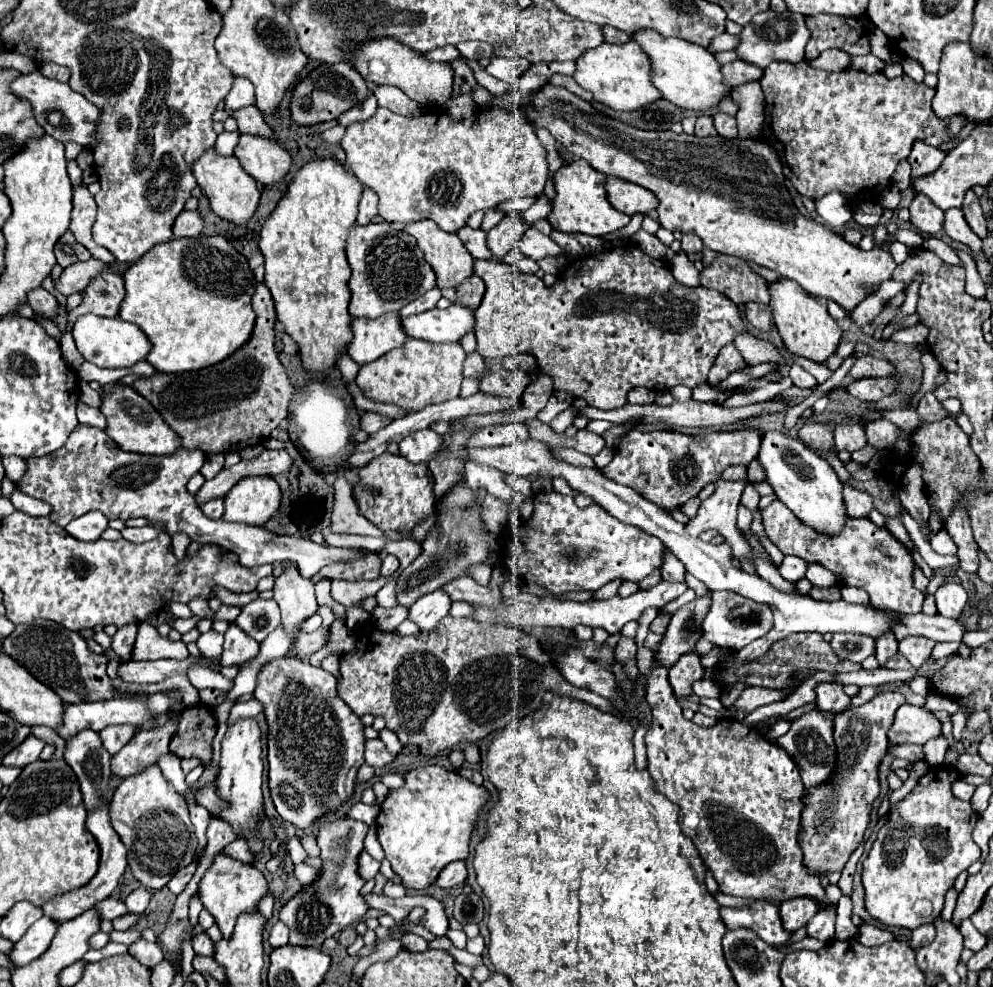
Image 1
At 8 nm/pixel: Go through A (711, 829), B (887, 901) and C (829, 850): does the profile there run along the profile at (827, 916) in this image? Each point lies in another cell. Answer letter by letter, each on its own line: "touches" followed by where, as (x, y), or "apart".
A: touches (826, 908)
B: apart
C: apart

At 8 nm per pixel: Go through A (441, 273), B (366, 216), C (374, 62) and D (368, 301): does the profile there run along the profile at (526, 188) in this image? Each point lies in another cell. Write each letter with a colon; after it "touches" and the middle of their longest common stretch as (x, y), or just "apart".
A: touches (434, 222)
B: touches (378, 198)
C: touches (433, 107)
D: touches (391, 222)

